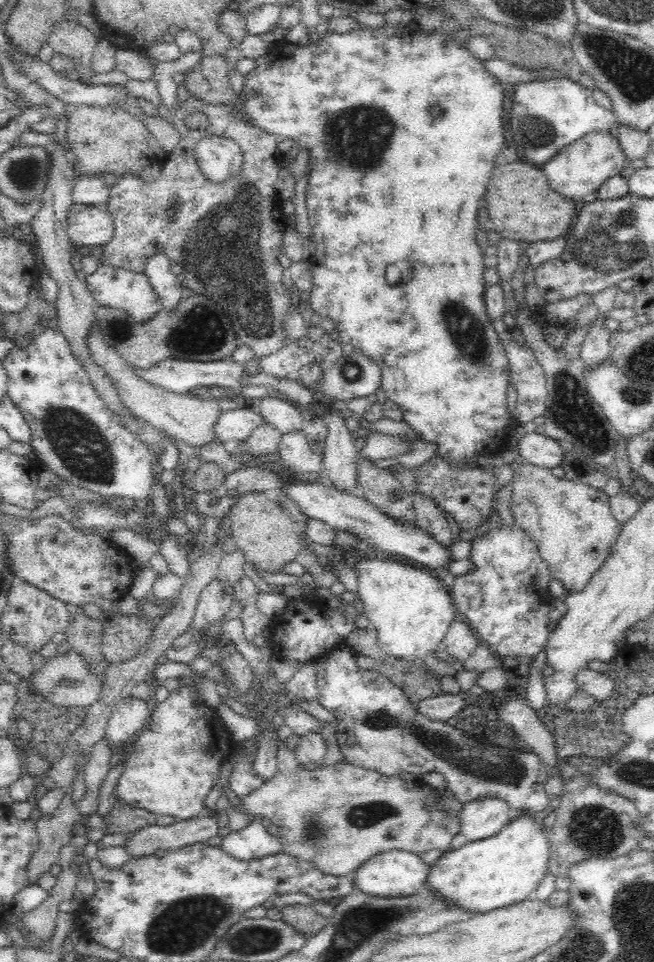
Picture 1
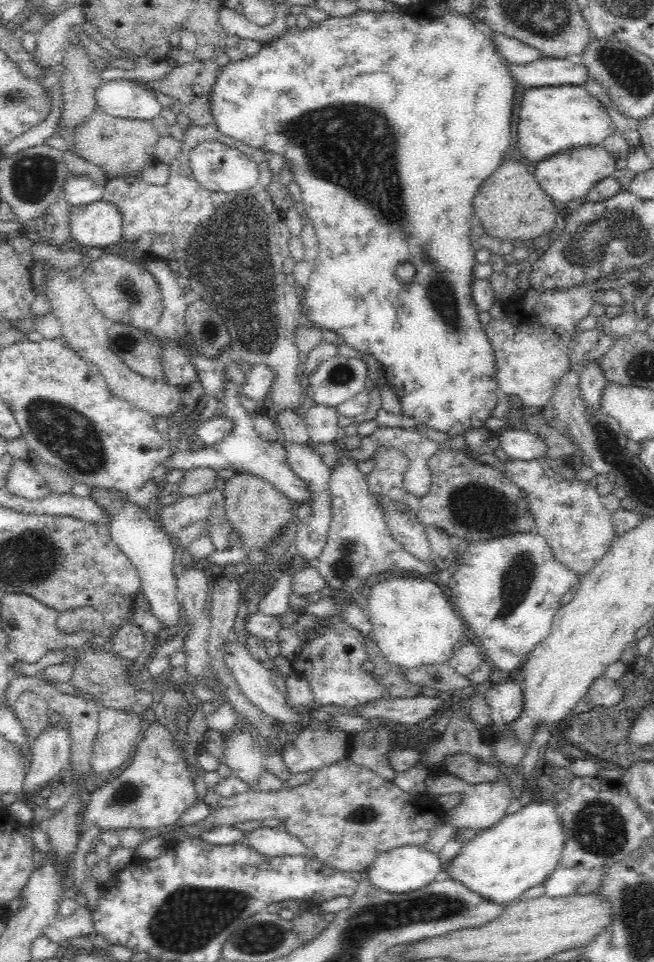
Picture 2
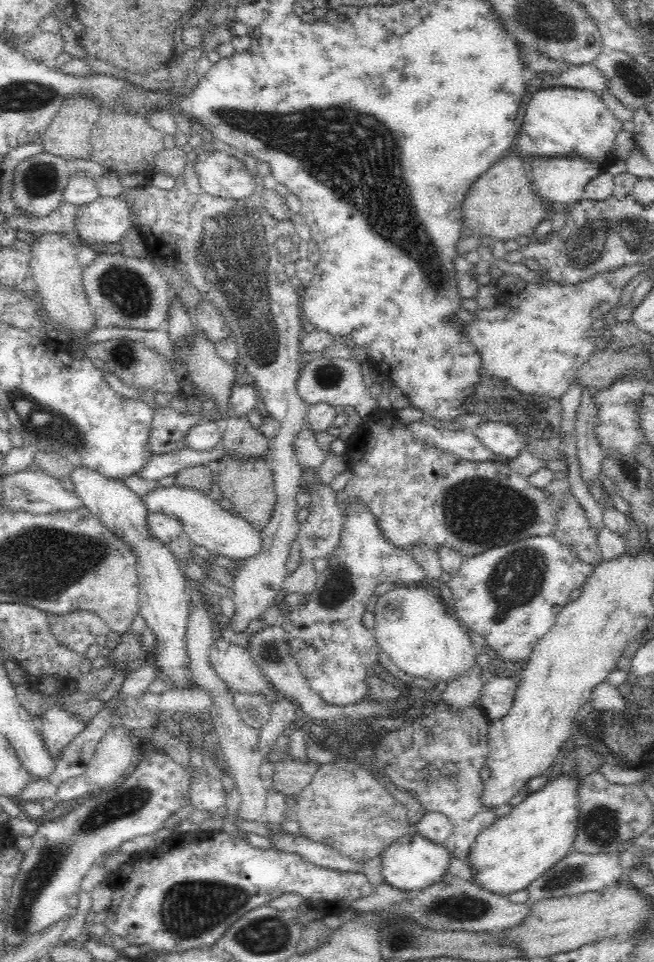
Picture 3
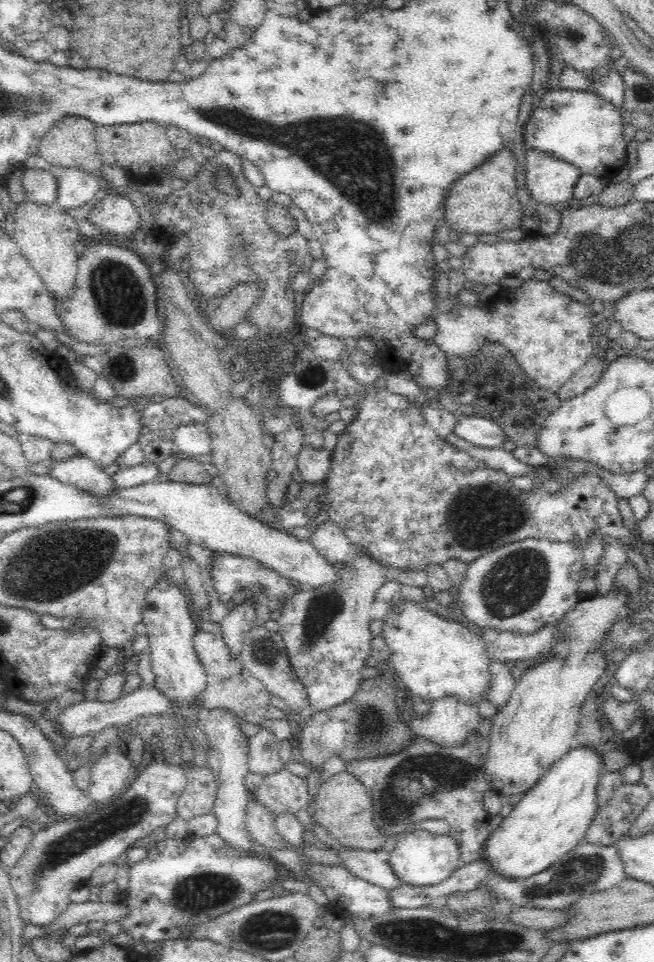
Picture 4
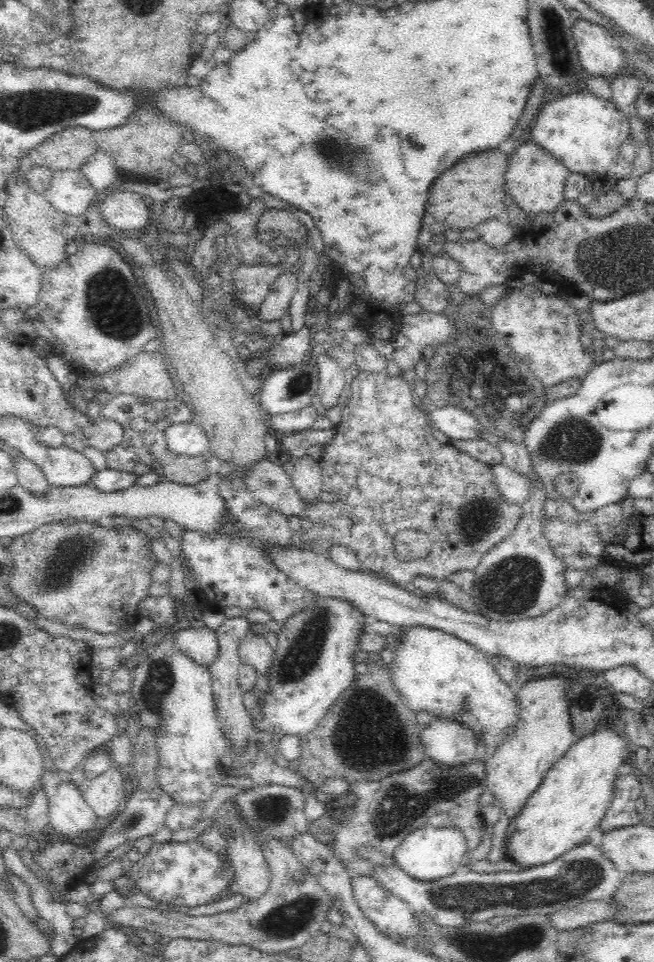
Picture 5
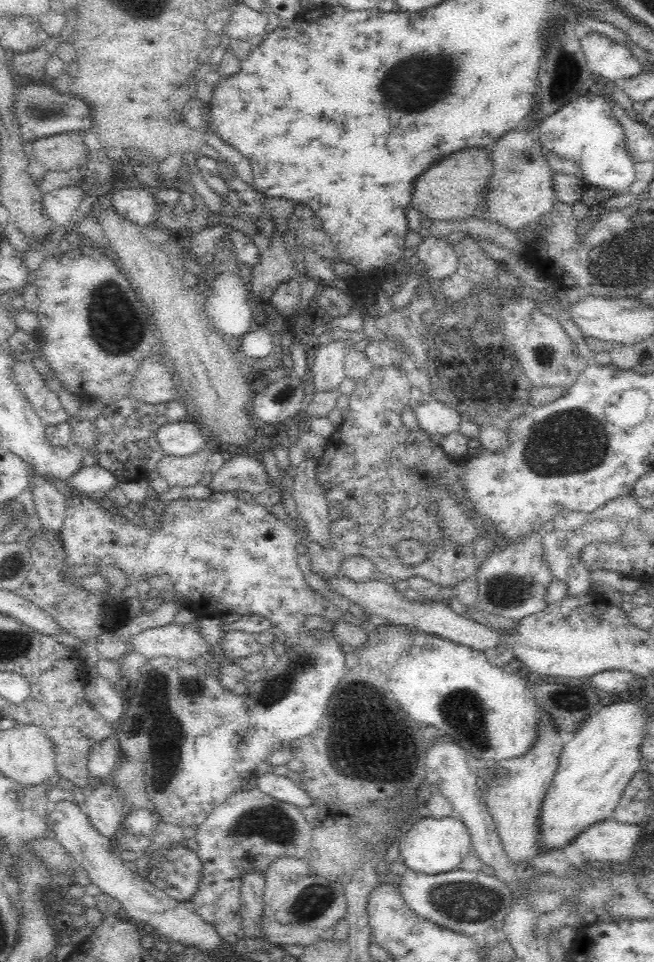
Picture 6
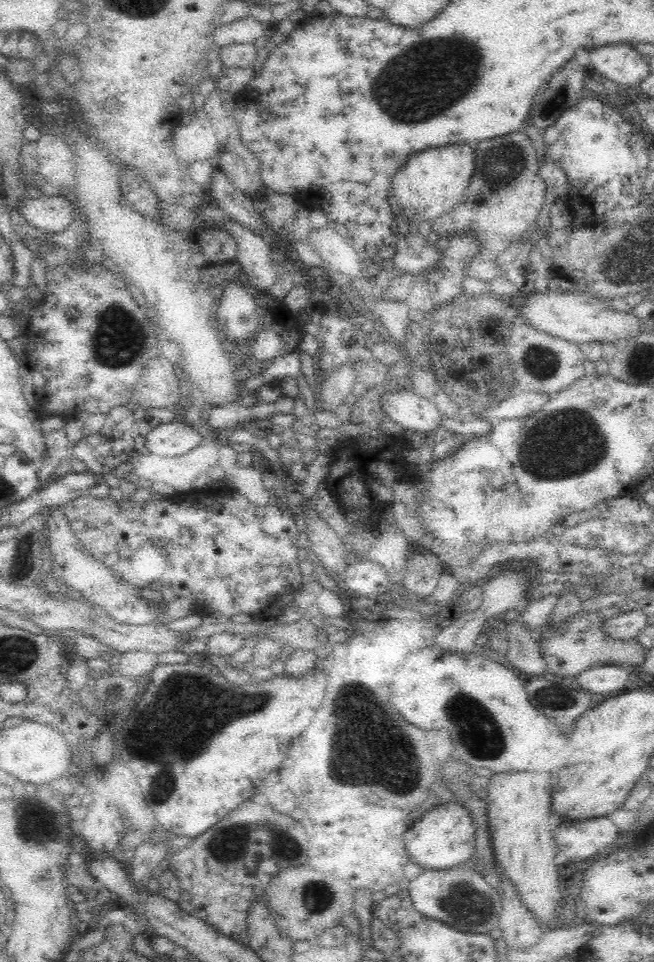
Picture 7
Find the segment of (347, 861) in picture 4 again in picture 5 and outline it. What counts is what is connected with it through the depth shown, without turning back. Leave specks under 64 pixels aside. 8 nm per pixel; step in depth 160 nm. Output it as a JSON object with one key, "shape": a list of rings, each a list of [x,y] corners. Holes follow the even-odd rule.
{"shape":[[[586,839],[582,844],[566,852],[563,856],[549,863],[540,863],[522,869],[520,872],[474,872],[470,870],[465,874],[450,874],[434,880],[416,880],[398,865],[374,865],[371,876],[389,890],[394,896],[408,903],[416,913],[428,915],[434,923],[442,927],[460,928],[475,922],[495,922],[516,915],[551,915],[553,912],[573,907],[574,905],[590,900],[607,900],[611,898],[620,886],[623,874],[614,866],[610,859],[600,853],[599,848]]]}

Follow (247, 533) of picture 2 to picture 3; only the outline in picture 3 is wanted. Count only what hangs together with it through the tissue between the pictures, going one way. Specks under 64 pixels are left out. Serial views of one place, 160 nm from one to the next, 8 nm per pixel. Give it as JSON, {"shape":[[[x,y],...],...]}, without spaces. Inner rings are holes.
{"shape":[[[224,454],[222,458],[219,458],[218,466],[216,480],[222,494],[234,504],[233,512],[245,518],[254,528],[264,528],[264,524],[270,520],[270,514],[272,514],[274,504],[276,504],[272,469],[267,459],[263,456],[254,456],[254,458],[240,460],[229,454]]]}

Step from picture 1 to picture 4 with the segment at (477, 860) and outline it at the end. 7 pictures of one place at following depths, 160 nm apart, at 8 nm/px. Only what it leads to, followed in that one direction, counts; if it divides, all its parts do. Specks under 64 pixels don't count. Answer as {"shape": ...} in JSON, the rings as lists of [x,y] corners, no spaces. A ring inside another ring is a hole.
{"shape":[[[574,745],[525,792],[511,813],[486,839],[484,859],[496,873],[508,878],[528,878],[550,868],[554,861],[583,841],[597,813],[596,789],[604,771],[601,753],[591,746]]]}

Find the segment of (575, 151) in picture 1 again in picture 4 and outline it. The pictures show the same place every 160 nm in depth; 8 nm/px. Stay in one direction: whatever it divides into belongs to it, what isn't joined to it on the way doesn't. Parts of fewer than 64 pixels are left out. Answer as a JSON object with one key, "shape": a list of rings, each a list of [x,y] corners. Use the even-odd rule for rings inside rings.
{"shape":[[[528,148],[524,186],[533,205],[551,204],[558,208],[570,201],[574,184],[582,172],[572,164],[547,153]]]}

